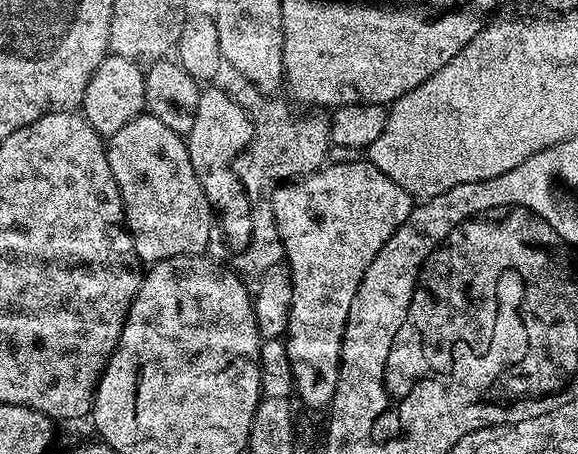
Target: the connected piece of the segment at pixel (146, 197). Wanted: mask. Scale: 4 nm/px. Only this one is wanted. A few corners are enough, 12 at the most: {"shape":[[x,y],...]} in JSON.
{"shape":[[145,113],[106,146],[141,264],[204,255],[187,142]]}

